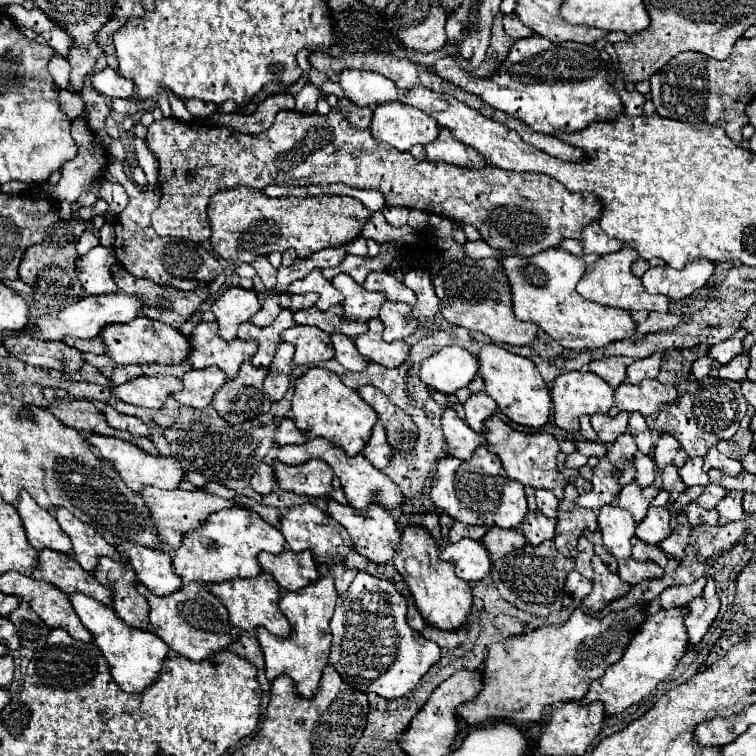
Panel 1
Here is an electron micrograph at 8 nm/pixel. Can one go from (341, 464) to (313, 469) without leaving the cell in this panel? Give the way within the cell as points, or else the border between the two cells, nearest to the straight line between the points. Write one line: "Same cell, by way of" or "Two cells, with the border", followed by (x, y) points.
Two cells, with the border (275, 461), (287, 465), (298, 465), (311, 459), (320, 459), (329, 464), (335, 475)

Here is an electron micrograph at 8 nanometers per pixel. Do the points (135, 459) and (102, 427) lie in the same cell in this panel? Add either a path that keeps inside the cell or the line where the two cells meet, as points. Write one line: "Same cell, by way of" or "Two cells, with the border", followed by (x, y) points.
Two cells, with the border (83, 433), (91, 432), (95, 435), (113, 436), (114, 438), (131, 442), (134, 446), (144, 450), (144, 452), (148, 452), (148, 454), (159, 455)

